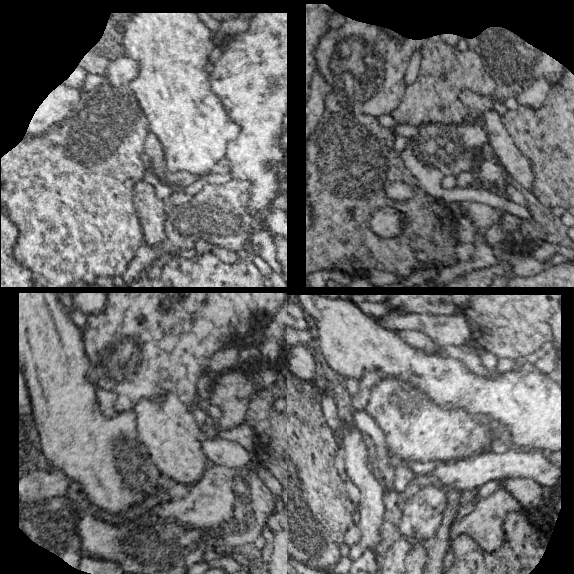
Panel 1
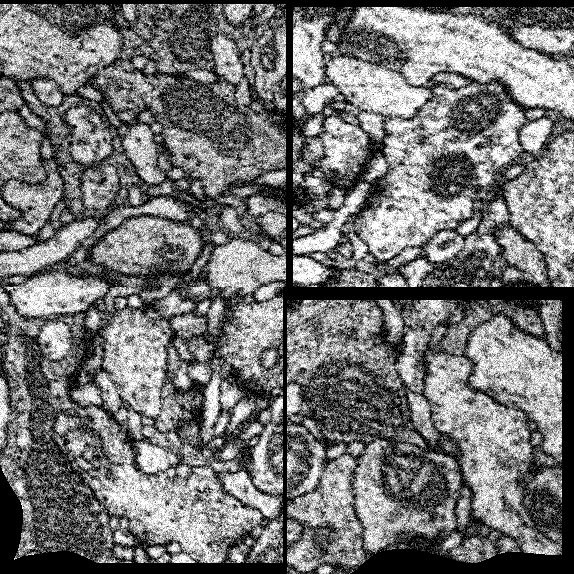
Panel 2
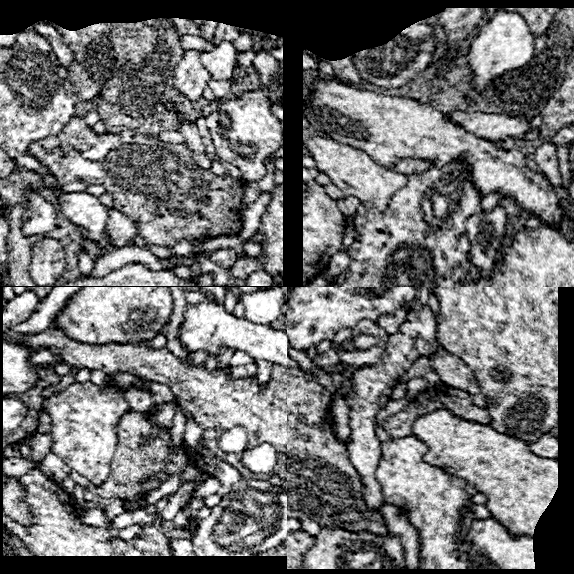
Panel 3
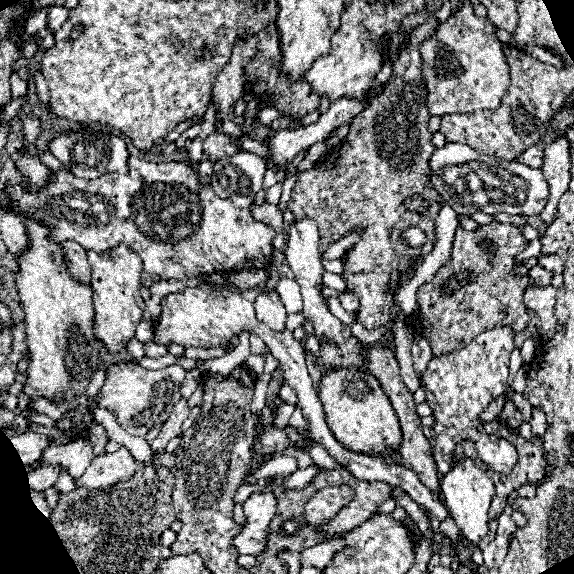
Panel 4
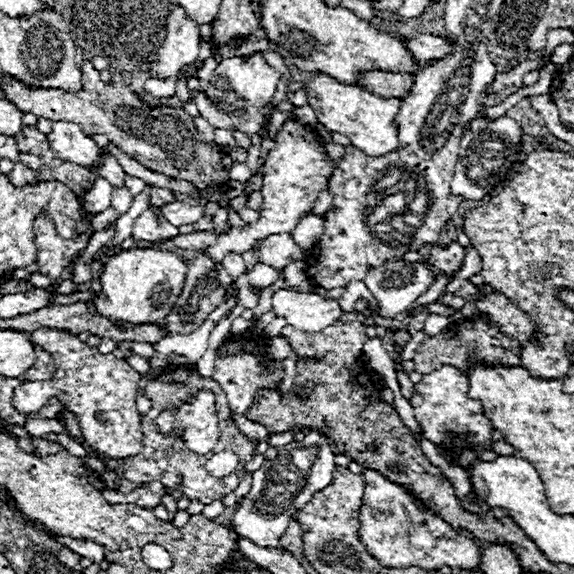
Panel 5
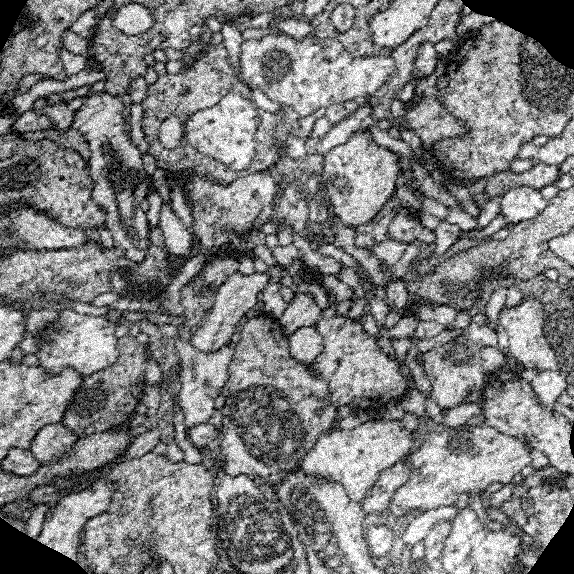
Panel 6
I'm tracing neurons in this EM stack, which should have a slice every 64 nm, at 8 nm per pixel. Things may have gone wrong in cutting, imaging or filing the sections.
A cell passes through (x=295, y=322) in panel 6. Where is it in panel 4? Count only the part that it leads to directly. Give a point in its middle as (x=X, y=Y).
(x=271, y=309)

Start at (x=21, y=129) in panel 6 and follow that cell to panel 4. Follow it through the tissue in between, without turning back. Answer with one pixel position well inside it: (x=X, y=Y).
(x=556, y=155)

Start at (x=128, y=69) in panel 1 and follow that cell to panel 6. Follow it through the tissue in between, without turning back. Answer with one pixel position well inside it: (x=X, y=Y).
(x=18, y=462)

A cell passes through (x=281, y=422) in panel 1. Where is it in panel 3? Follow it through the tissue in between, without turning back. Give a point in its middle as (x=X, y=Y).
(x=177, y=203)

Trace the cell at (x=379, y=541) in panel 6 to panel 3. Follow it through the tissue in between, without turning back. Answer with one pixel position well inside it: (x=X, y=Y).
(x=493, y=128)

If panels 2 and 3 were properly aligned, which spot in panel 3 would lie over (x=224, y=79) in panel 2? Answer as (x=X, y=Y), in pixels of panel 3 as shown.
(x=178, y=137)

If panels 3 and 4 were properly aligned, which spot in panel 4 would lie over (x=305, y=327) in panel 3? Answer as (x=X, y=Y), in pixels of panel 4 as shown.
(x=254, y=235)

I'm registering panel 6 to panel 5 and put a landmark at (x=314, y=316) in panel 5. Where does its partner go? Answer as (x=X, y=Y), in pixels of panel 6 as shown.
(x=230, y=292)

